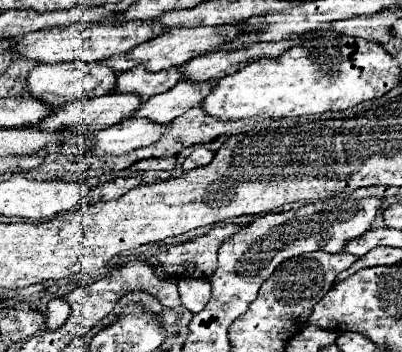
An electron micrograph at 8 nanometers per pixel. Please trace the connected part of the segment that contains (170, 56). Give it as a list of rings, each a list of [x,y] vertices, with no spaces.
[[[220,25],[214,29],[170,29],[164,35],[158,35],[156,39],[150,39],[150,41],[134,47],[130,53],[106,59],[102,63],[112,67],[116,73],[124,73],[126,69],[134,69],[136,65],[142,65],[142,63],[148,71],[164,71],[174,65],[184,65],[186,61],[190,61],[198,55],[210,53],[210,49],[218,49],[218,45],[222,45],[222,41],[230,41],[234,37],[238,37],[238,29],[226,29],[226,25]]]

